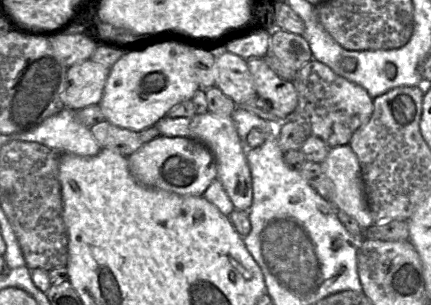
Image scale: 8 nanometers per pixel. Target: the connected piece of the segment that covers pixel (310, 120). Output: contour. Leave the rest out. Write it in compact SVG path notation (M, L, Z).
M311 59L293 80L298 93L297 107L289 119L300 123L308 136L322 139L330 148L349 144L353 133L373 113L373 99L361 86L334 73L327 65Z

